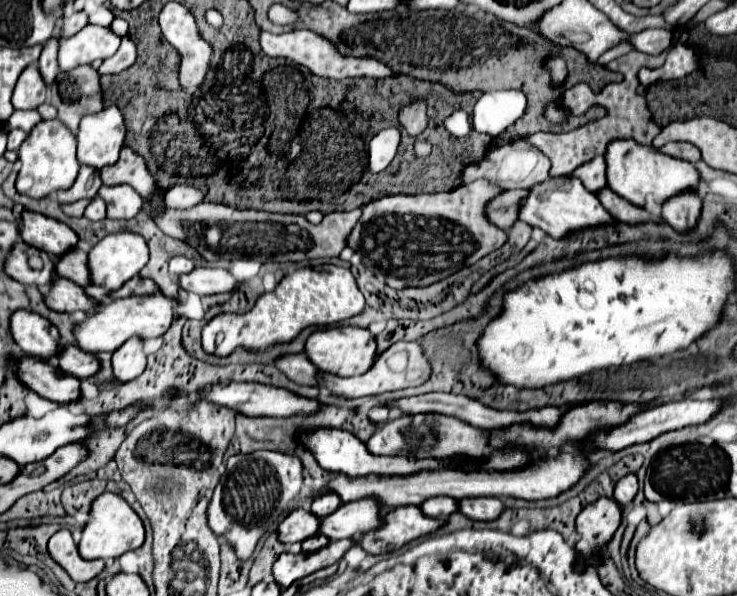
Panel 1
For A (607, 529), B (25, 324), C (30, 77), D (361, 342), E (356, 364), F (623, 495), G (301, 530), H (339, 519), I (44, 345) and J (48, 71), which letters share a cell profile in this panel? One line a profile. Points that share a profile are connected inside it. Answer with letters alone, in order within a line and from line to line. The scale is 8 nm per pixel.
A
B I
C
D E
F
G
H
J

